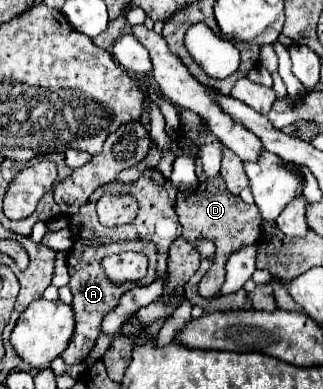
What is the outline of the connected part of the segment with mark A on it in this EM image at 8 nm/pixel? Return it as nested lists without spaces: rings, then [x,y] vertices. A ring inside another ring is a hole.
[[[135,240],[135,241],[119,241],[113,242],[113,244],[103,244],[103,246],[83,246],[81,242],[75,242],[73,244],[73,250],[67,258],[67,264],[69,264],[69,274],[71,274],[71,282],[69,282],[69,288],[73,292],[73,312],[75,312],[75,334],[67,346],[67,350],[61,354],[63,362],[65,364],[79,364],[87,358],[87,354],[91,352],[91,348],[95,346],[95,340],[99,336],[99,324],[103,320],[103,316],[107,312],[111,312],[117,304],[119,304],[119,298],[125,294],[125,288],[130,290],[135,285],[147,286],[154,281],[156,268],[157,268],[157,248],[155,244],[149,240]],[[132,250],[135,252],[145,253],[148,258],[148,272],[144,278],[138,282],[127,282],[119,286],[115,286],[107,274],[103,274],[103,266],[101,266],[101,260],[107,256],[107,254],[115,254],[115,252],[123,252]]]

